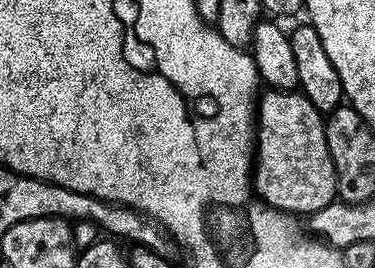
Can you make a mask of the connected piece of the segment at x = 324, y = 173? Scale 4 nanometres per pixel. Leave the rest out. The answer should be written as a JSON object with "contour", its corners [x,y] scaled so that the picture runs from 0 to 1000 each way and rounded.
{"contour":[[[795,332],[699,340],[675,578],[675,705],[691,750],[789,806],[843,799],[896,750],[893,631],[867,537],[864,451],[864,429]]]}

